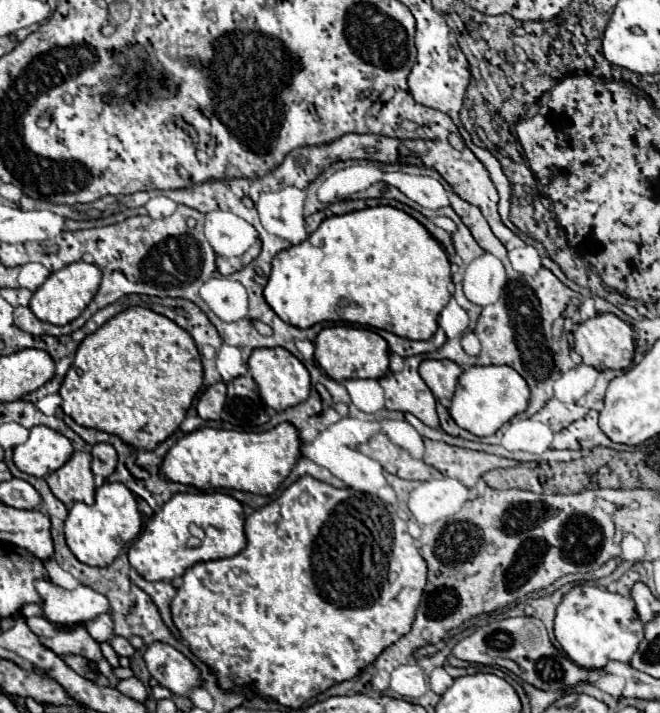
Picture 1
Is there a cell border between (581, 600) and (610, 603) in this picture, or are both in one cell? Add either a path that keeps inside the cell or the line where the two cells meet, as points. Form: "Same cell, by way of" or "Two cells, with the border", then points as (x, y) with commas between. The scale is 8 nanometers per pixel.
Same cell, by way of (596, 602)

